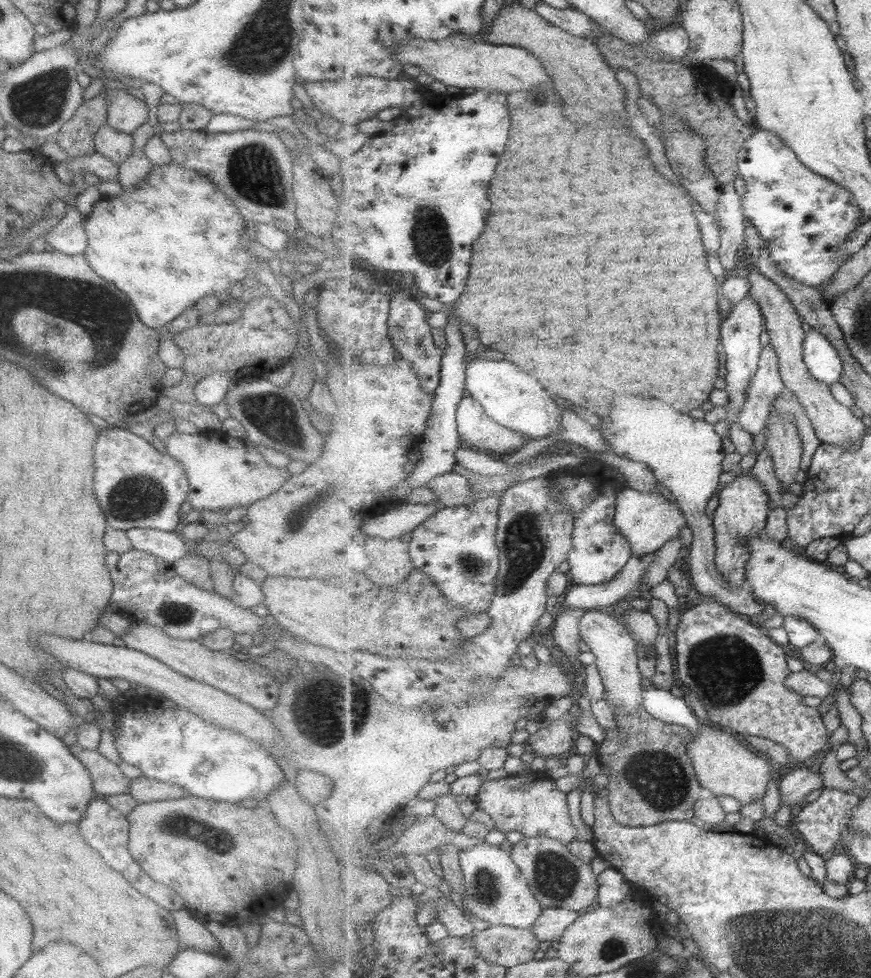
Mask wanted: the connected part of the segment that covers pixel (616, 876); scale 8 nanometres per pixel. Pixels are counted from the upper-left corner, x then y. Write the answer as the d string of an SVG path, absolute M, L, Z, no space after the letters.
M613 866L602 871L598 875L598 880L600 884L598 907L601 908L616 907L625 901L625 896L631 890L635 889L625 875Z

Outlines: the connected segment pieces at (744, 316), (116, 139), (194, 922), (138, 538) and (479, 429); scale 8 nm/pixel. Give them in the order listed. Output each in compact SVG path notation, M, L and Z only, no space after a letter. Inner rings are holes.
M749 296L733 304L730 309L729 318L723 322L723 346L727 356L725 377L725 388L731 396L730 407L741 412L747 399L747 386L751 384L751 378L759 370L760 356L762 350L761 334L766 331L763 309L755 297Z
M106 124L91 136L90 141L98 154L117 166L131 155L132 137L116 132Z
M188 910L173 912L173 920L177 926L177 938L181 949L195 949L204 953L217 952L220 944L214 936L205 929L203 922Z
M128 528L124 531L131 541L131 548L152 554L169 564L194 552L192 545L178 531L165 532L152 528Z
M473 396L459 402L457 428L463 446L483 452L513 454L527 444L525 435L493 420Z

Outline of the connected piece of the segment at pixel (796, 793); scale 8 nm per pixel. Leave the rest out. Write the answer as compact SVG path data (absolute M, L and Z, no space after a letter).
M811 765L791 770L780 780L781 803L802 806L805 796L819 788L824 789L822 771L815 771Z

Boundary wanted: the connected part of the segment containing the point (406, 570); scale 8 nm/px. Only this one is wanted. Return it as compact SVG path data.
M370 537L366 542L366 548L372 557L372 563L365 574L375 584L379 584L379 587L401 583L415 569L409 543L403 540Z

